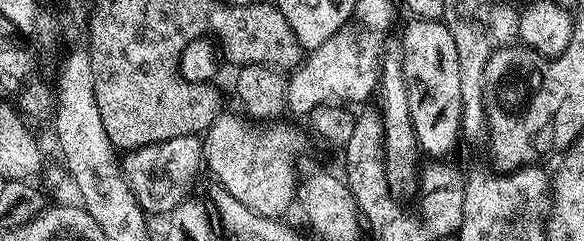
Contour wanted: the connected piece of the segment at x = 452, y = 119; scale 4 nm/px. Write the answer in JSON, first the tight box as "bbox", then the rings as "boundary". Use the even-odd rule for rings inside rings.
{"bbox":[402,18,462,160],"boundary":[[[414,18],[402,34],[402,75],[408,88],[408,112],[412,112],[410,129],[416,132],[416,140],[421,153],[430,160],[446,160],[457,148],[462,138],[462,85],[460,84],[460,56],[456,56],[456,43],[452,41],[452,32],[448,32],[446,23],[441,20]]]}

